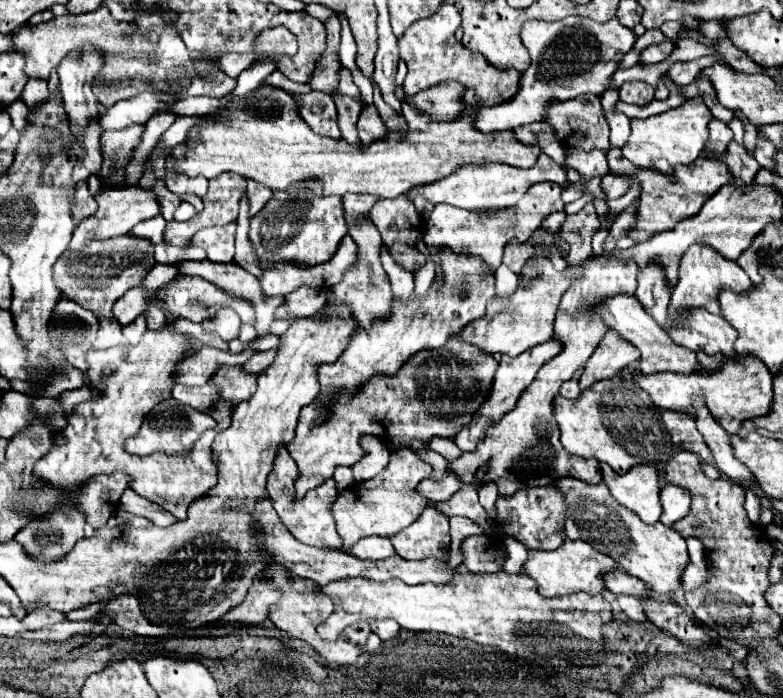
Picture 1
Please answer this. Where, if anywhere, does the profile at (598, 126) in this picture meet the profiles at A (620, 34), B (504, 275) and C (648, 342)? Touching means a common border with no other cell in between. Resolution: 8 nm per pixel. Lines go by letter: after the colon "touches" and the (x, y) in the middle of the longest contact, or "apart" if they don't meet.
A: touches (565, 100)
B: apart
C: apart

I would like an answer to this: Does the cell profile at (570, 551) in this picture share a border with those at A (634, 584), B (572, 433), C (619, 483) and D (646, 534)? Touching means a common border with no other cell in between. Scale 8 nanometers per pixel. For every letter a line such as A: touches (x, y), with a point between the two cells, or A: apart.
A: touches (604, 574)
B: apart
C: apart
D: touches (593, 547)

